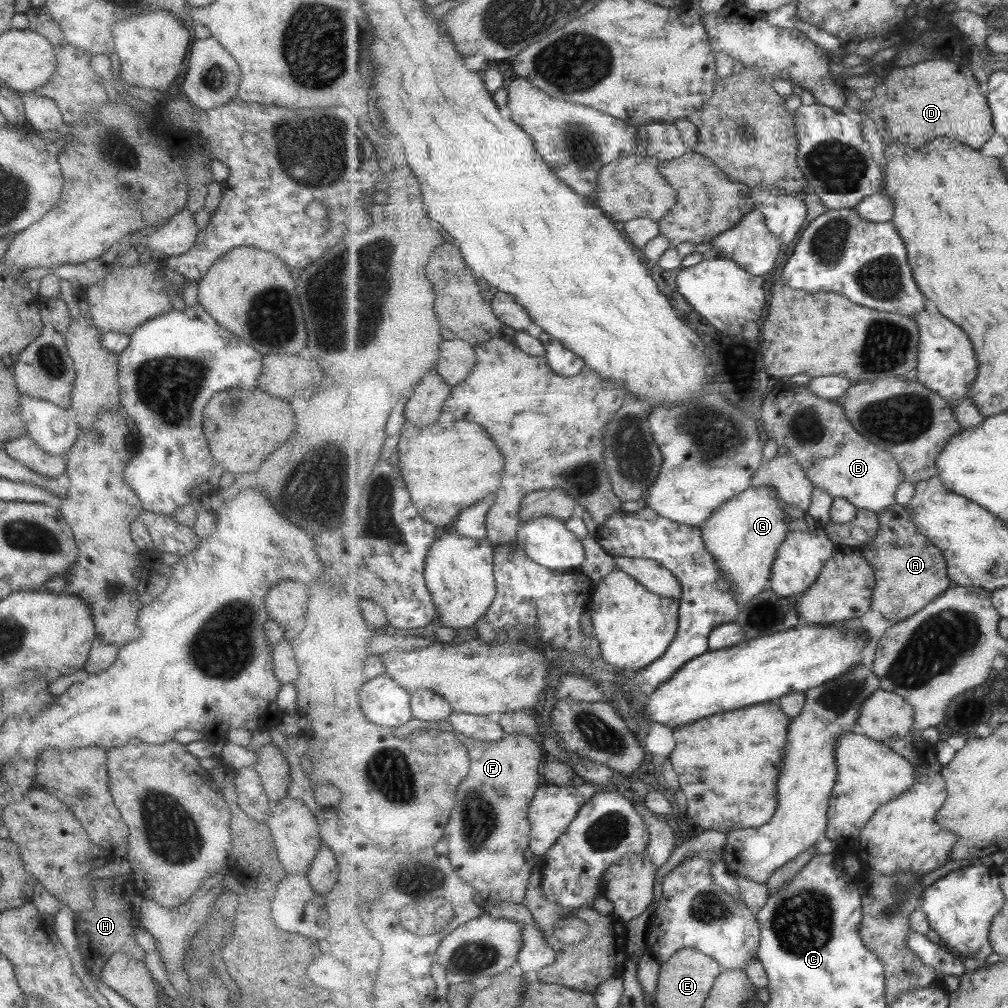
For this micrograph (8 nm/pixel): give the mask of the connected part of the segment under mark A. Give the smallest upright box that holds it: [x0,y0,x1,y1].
[861,509,951,621]

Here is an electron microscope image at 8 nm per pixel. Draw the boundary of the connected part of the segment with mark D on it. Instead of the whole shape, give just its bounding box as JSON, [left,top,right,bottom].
[863,59,996,150]

